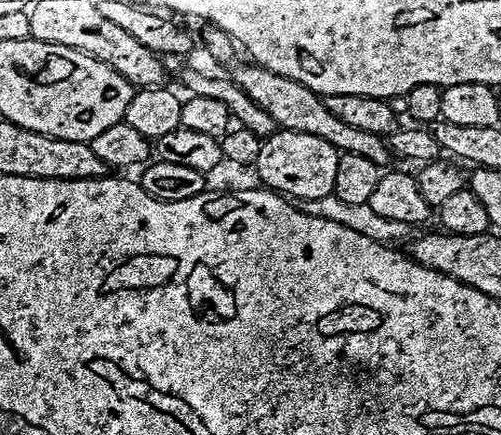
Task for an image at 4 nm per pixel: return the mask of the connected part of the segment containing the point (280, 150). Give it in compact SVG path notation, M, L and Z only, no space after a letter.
M276 129L274 134L261 141L261 152L253 163L264 187L274 190L291 200L300 198L324 198L335 193L337 164L340 151L333 144L321 140L321 136L309 136L309 132Z

